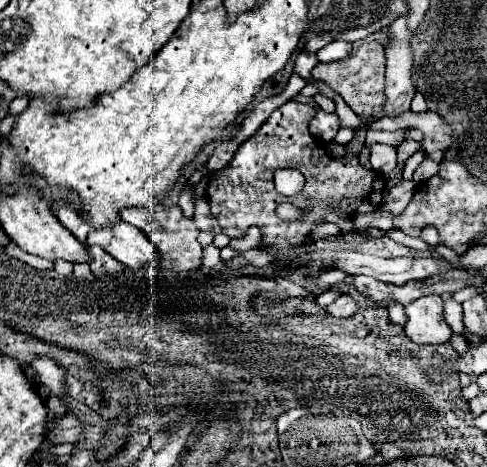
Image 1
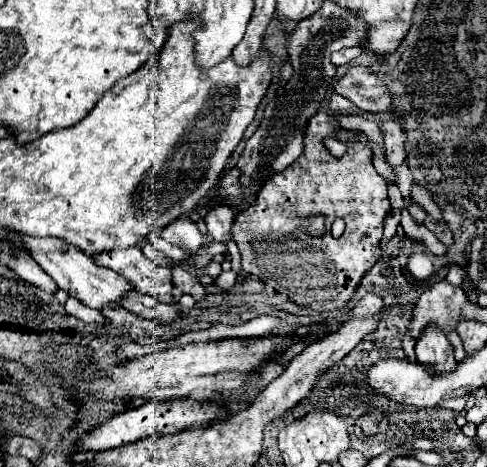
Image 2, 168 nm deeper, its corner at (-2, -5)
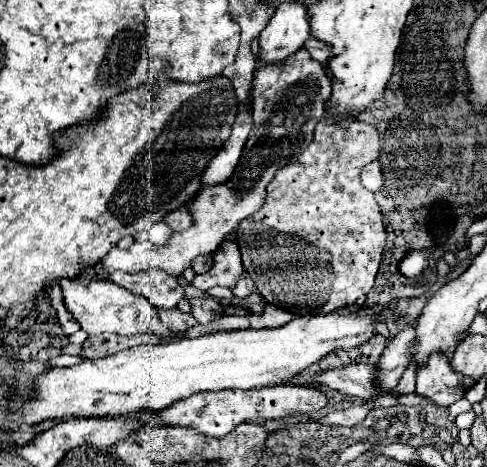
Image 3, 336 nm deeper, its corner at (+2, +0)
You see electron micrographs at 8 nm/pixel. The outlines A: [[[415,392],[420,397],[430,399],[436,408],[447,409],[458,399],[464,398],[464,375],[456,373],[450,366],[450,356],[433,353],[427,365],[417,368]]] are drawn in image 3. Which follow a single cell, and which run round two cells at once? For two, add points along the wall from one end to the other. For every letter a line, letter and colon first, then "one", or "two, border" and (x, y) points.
A: one

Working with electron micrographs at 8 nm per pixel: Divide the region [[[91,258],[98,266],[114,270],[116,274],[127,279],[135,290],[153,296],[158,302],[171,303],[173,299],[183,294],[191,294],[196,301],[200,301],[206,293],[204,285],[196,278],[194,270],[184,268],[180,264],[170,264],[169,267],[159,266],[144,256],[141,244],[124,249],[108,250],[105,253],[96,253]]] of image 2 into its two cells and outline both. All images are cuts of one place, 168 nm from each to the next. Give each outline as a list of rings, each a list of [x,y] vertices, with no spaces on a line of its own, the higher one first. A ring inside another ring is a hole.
[[[141,244],[96,253],[91,258],[98,266],[114,270],[116,274],[127,279],[135,290],[153,296],[158,302],[171,303],[177,298],[174,294],[171,269],[146,258]]]
[[[170,264],[169,268],[171,269],[173,289],[176,297],[183,294],[191,294],[196,301],[200,301],[205,296],[206,290],[204,285],[196,278],[194,270],[184,268],[180,264]]]

